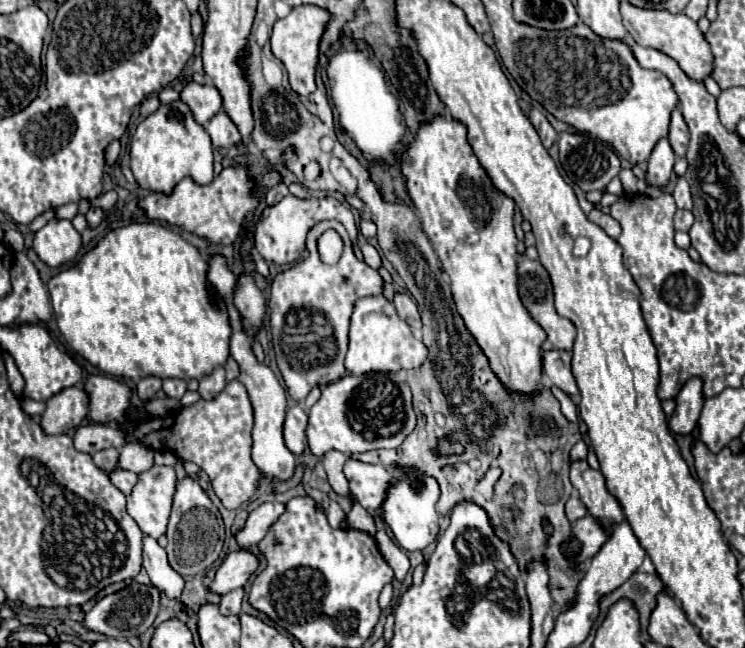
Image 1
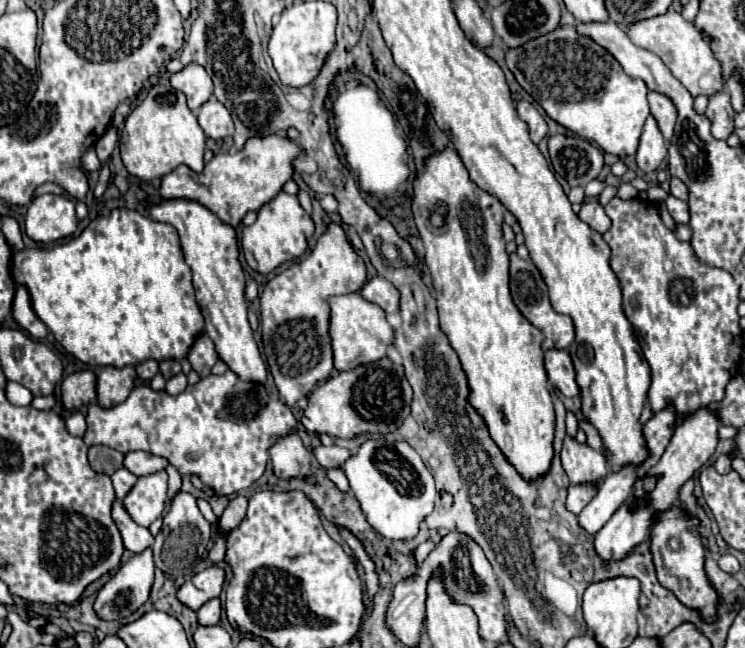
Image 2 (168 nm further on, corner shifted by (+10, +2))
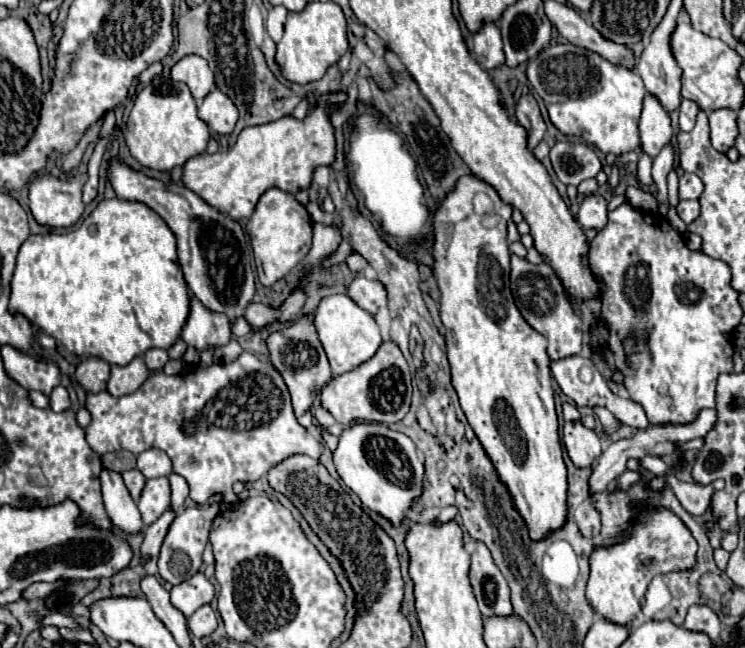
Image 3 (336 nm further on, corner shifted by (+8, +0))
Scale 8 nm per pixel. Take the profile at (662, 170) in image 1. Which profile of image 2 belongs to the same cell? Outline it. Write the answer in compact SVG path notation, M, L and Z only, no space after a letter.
M649 116L641 134L639 150L637 150L637 166L643 172L655 172L665 156L667 156L667 144L657 128L655 118Z

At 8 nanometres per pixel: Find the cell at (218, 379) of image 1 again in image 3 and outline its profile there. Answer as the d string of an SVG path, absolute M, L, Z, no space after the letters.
M189 292L189 316L181 330L181 338L197 350L221 346L231 340L231 322L221 312L211 312L207 306L199 304L193 292Z

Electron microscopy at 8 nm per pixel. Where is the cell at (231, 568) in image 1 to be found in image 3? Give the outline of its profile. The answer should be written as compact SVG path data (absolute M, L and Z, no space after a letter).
M197 572L193 578L181 582L179 586L173 586L169 594L171 594L171 604L179 612L183 612L185 618L189 618L197 608L211 602L211 598L215 596L215 588L201 572Z

